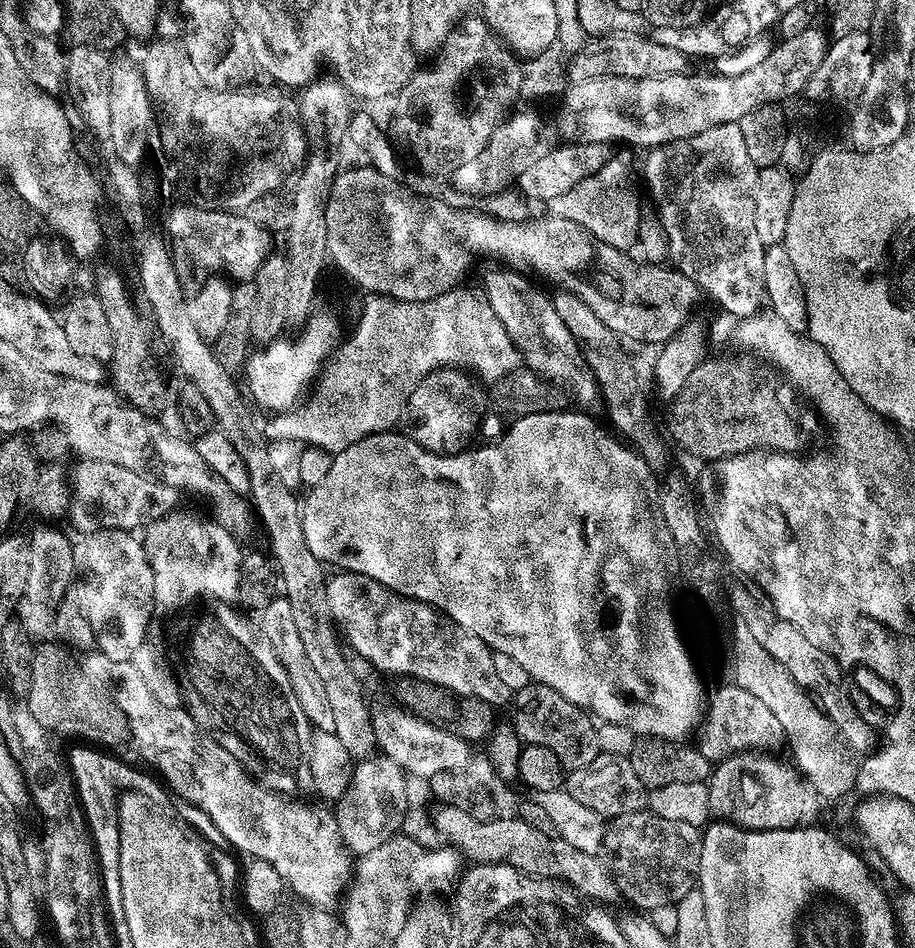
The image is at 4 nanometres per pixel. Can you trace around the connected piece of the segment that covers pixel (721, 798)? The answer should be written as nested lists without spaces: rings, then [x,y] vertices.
[[[732,754],[729,757],[706,780],[713,817],[721,816],[716,818],[737,829],[753,832],[794,828],[801,823],[806,784],[791,763],[783,764],[772,754]]]

